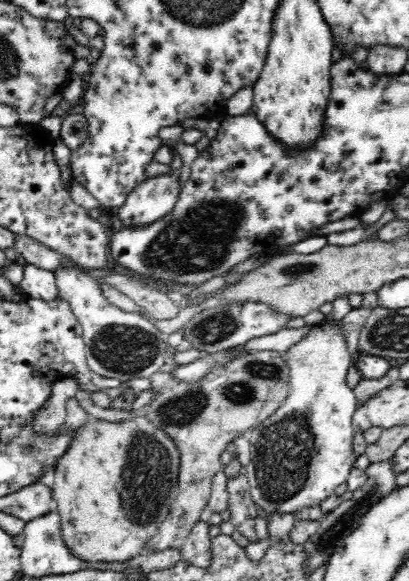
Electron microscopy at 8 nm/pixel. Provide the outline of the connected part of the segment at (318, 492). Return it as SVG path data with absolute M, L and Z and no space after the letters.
M326 318L313 326L309 334L298 345L281 354L290 367L290 390L286 400L262 425L251 430L250 464L245 466L253 501L265 514L296 515L302 508L319 506L326 498L332 496L339 484L347 482L354 467L356 455L352 450L355 430L351 426L355 411L358 408L354 390L346 385L348 368L354 364L352 353L348 352L346 335L342 322L331 326Z

